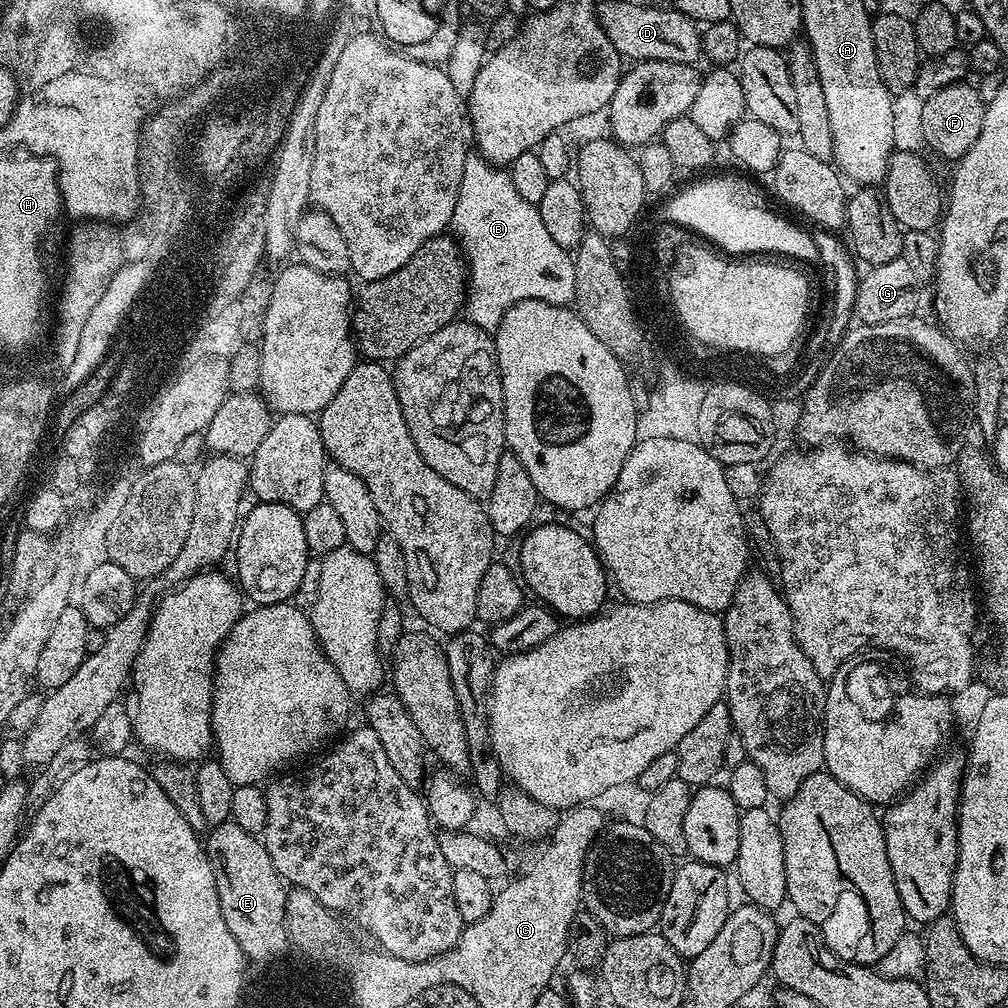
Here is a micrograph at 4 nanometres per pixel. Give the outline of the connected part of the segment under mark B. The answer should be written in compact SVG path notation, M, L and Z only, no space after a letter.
M469 154L466 158L466 166L462 170L462 186L458 190L458 198L454 202L454 214L452 215L451 231L454 233L455 239L462 245L462 251L466 257L468 265L468 294L466 297L466 318L474 326L478 326L482 330L495 333L496 327L502 322L502 318L506 314L506 310L510 310L510 306L514 306L523 300L537 300L538 302L550 302L551 304L559 304L568 306L573 303L575 298L574 288L574 270L573 257L570 255L569 249L558 246L558 242L554 242L554 238L550 238L550 233L546 231L546 225L542 222L542 214L539 207L530 202L525 202L518 190L514 190L514 182L510 182L507 171L503 167L490 164L483 156L479 154Z

